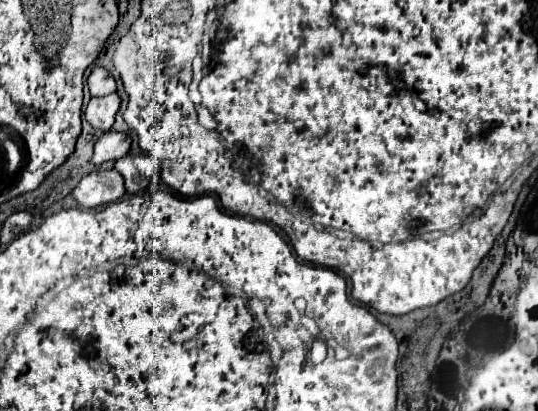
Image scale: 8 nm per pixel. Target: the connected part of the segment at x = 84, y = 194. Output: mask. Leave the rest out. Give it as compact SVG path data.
M115 169L89 173L73 189L73 197L85 209L97 209L101 205L121 199L123 195L125 195L123 177Z

